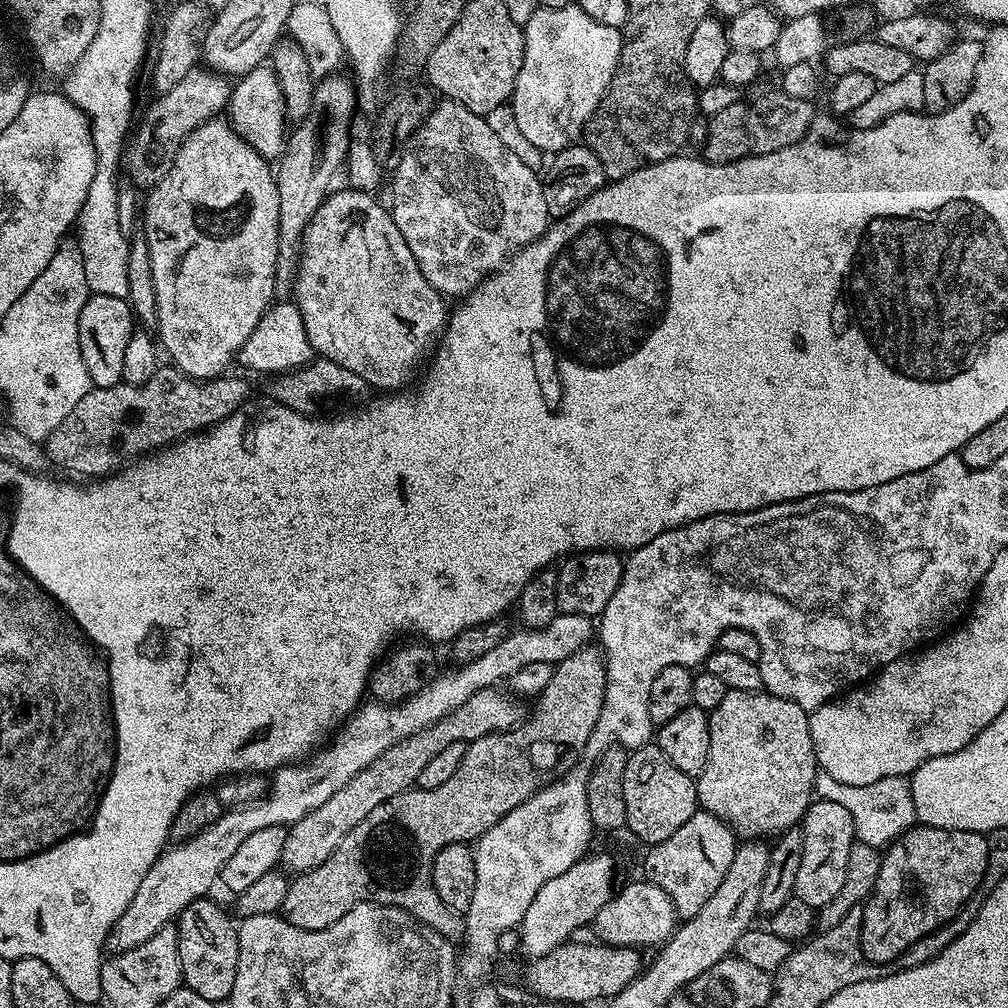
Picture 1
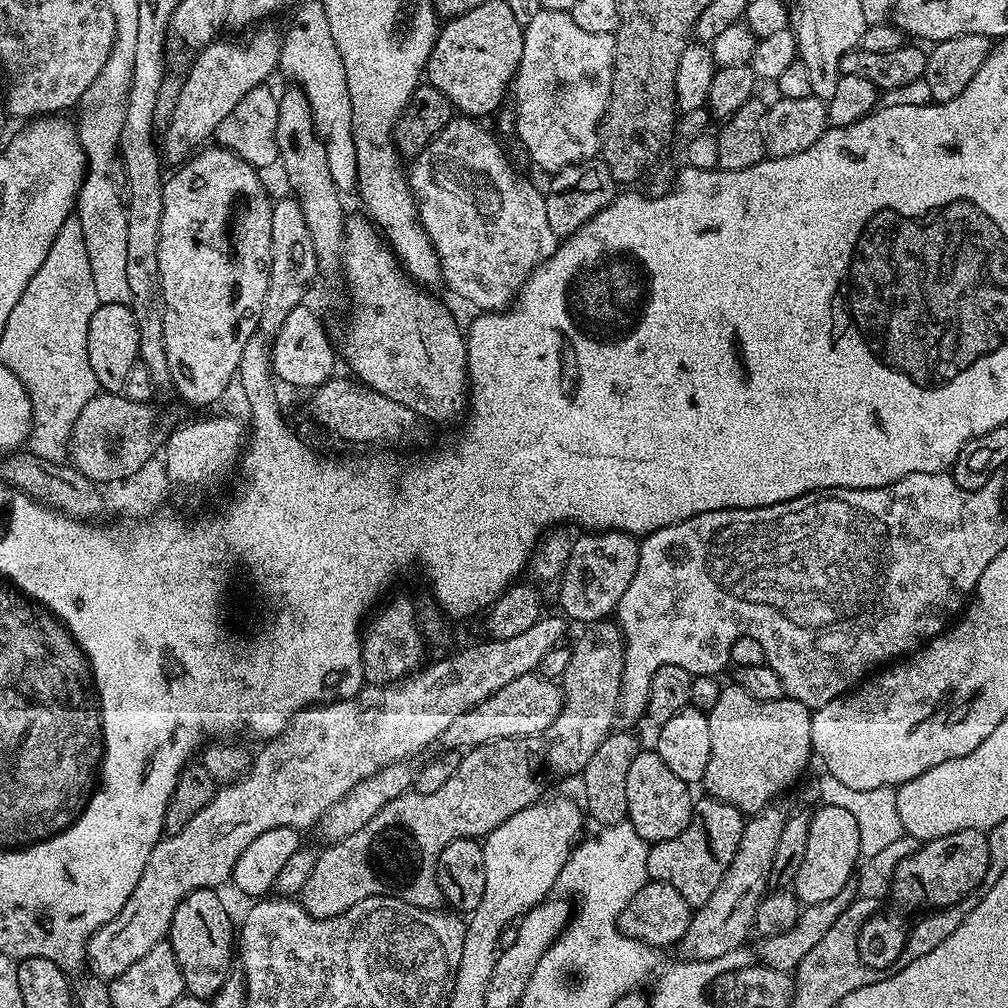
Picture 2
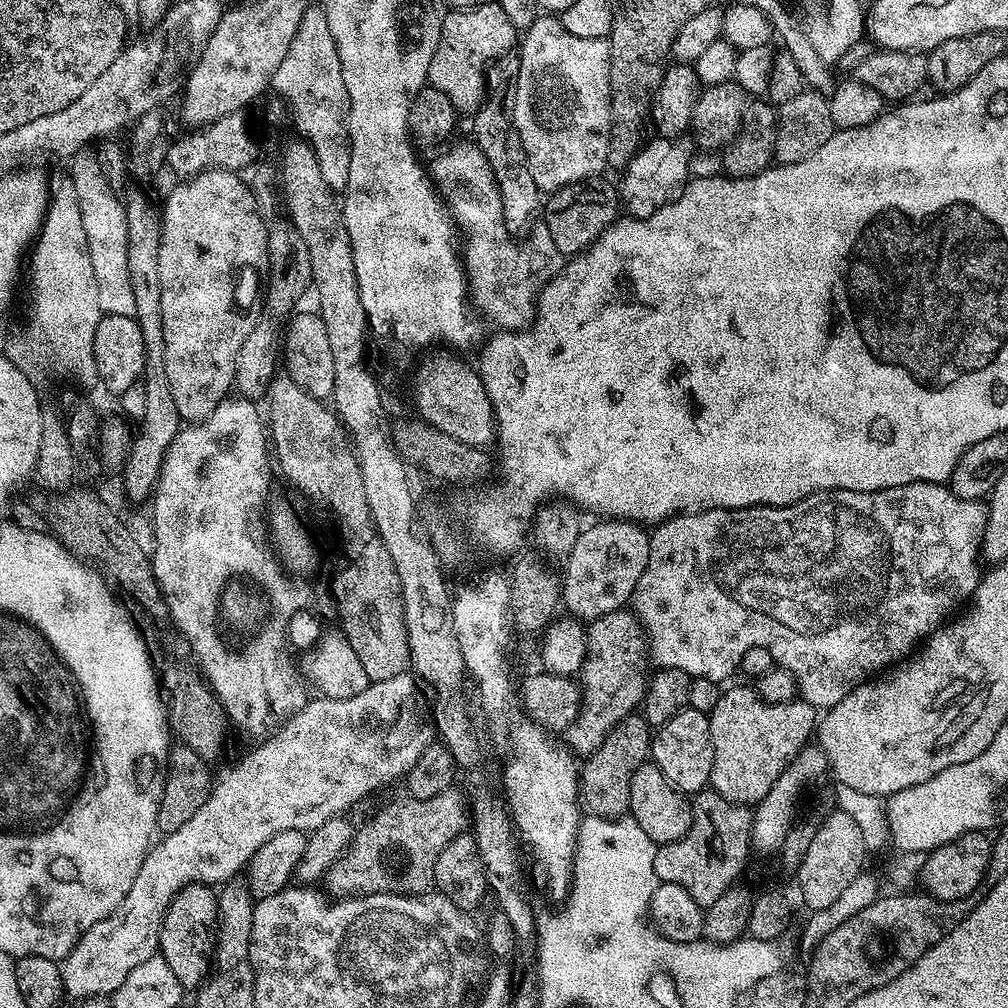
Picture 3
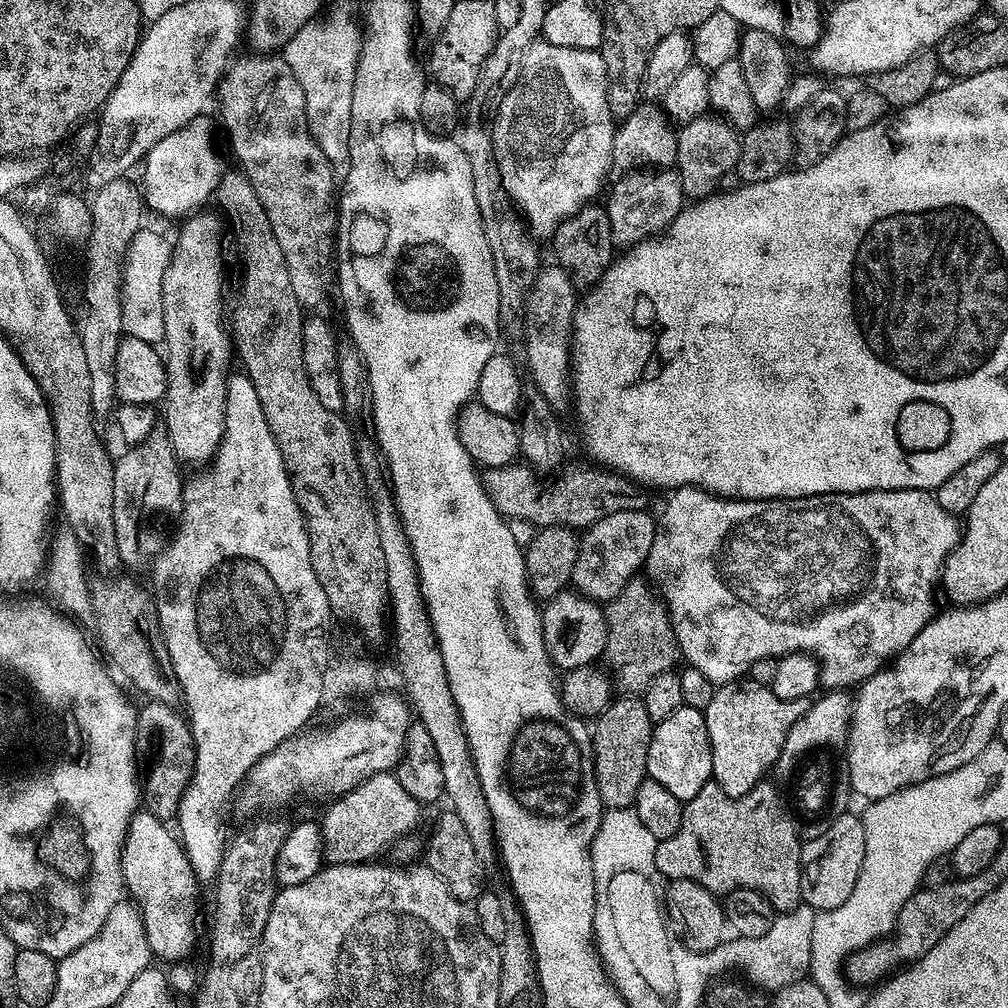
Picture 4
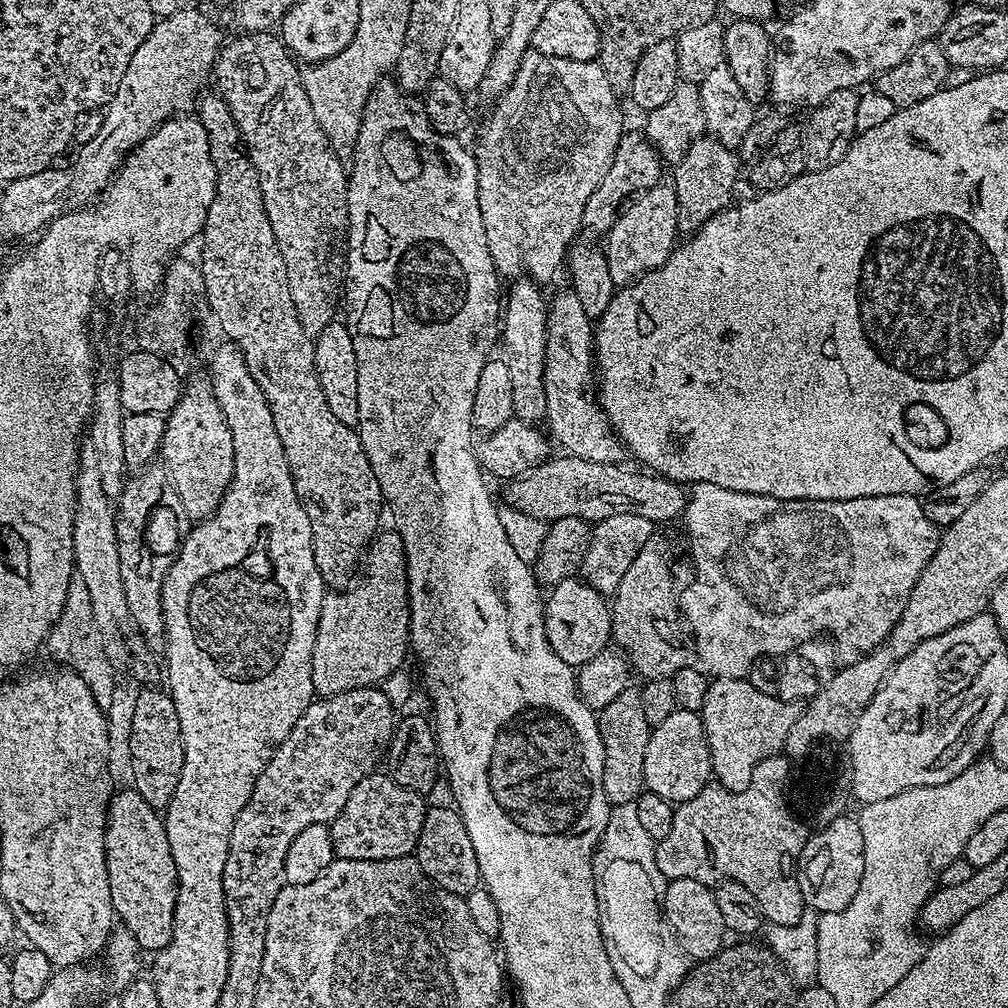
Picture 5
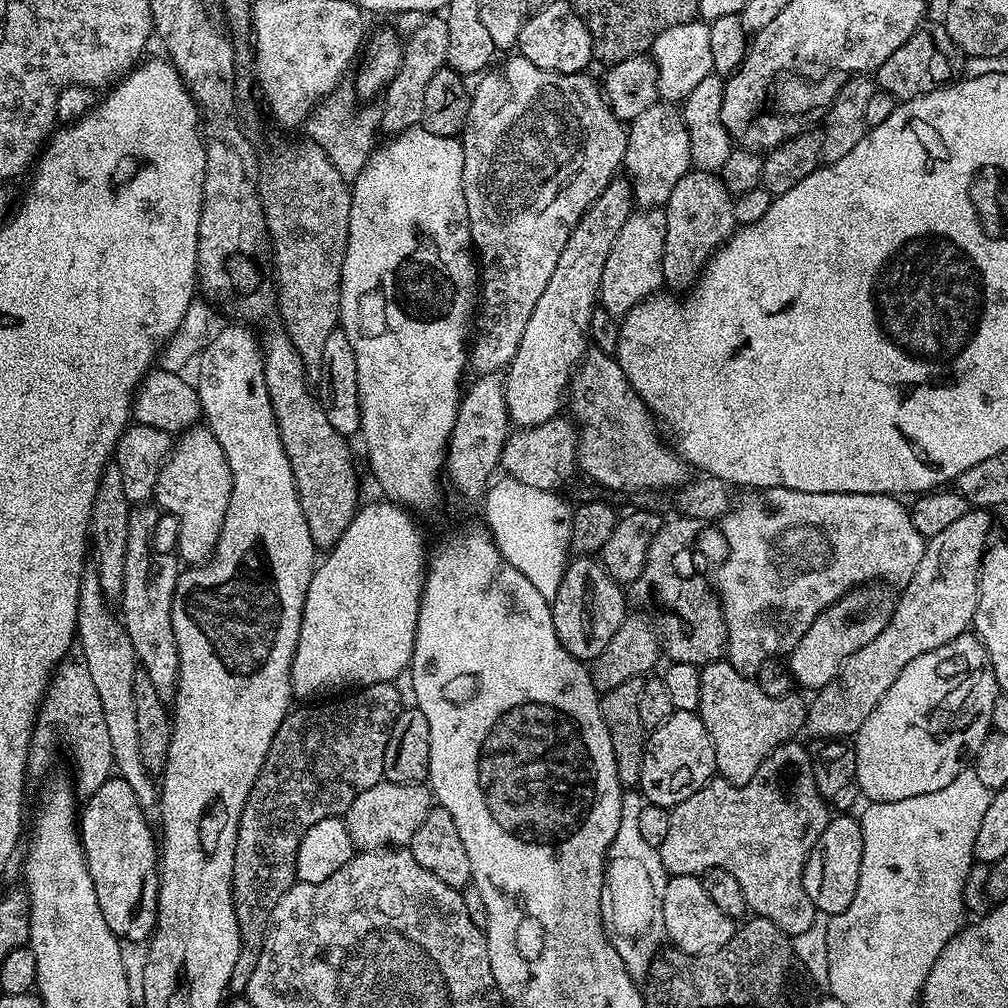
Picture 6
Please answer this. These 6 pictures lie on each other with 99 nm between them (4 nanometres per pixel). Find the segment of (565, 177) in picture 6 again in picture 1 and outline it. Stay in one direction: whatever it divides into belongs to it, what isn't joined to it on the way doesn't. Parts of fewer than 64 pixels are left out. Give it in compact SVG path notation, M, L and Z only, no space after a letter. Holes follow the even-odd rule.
M574 2L570 6L562 6L561 8L545 8L543 6L537 8L534 15L530 18L528 24L523 25L524 30L524 57L522 58L522 70L518 70L518 82L512 91L510 105L512 108L514 121L522 136L526 138L530 144L536 146L543 154L555 154L569 148L571 144L577 143L584 135L584 126L590 117L594 114L594 110L598 106L598 102L602 102L604 91L610 86L612 75L616 72L616 67L620 61L620 51L622 50L622 42L624 37L621 29L614 26L602 26L602 22L594 22L594 18L590 18L590 14L586 14L586 10L582 10L579 3Z

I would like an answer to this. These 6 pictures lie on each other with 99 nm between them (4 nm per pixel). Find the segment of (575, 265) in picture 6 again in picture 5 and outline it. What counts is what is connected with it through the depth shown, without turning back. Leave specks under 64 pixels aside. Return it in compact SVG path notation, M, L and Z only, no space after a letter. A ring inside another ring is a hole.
M629 131L618 142L618 150L614 154L614 162L610 162L610 170L606 170L606 178L598 182L598 190L590 194L590 199L586 201L586 210L580 219L581 225L592 232L606 234L614 226L617 215L626 201L635 196L637 192L644 192L647 188L652 188L661 183L660 168L662 161L659 152L642 138L639 131Z

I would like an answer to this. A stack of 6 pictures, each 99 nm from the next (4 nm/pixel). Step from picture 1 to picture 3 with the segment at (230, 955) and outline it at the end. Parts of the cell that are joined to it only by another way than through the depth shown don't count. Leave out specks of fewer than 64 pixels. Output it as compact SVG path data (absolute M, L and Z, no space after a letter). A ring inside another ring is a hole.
M187 884L164 911L160 927L159 955L166 958L170 970L186 990L199 989L208 979L212 967L212 950L216 946L217 893L207 884Z

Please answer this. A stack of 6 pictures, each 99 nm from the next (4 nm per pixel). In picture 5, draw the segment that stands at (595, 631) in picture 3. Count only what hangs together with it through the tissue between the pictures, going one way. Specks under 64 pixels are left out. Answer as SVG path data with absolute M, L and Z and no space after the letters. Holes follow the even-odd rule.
M654 534L638 550L630 570L618 590L611 593L612 640L621 648L633 673L645 681L666 680L678 670L691 668L697 663L696 643L688 630L688 622L680 610L678 584L672 581L672 544L666 537Z

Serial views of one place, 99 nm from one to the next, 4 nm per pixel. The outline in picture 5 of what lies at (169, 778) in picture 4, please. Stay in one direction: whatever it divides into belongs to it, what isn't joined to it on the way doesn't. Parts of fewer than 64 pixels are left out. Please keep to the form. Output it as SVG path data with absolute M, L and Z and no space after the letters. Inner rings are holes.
M144 686L139 691L132 704L132 729L128 732L128 756L132 759L130 784L150 807L164 810L170 798L174 798L184 761L178 710L174 710L171 695L163 687Z

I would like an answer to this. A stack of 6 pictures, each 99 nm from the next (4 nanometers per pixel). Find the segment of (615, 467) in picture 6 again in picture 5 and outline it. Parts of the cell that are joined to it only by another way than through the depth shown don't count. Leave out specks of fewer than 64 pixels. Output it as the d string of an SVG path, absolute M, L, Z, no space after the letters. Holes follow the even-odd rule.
M564 290L551 297L548 309L548 341L544 351L544 385L546 386L546 421L551 439L561 444L569 456L586 458L590 462L603 464L624 464L626 449L623 440L612 431L608 415L600 407L598 399L598 369L594 363L594 321L582 310L582 301L578 294Z

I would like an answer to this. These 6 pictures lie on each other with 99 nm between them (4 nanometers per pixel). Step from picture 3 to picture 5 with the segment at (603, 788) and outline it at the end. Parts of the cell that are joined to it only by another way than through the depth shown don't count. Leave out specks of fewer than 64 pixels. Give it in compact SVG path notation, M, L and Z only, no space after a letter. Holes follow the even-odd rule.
M629 686L598 713L602 746L604 747L604 765L602 766L602 786L606 790L609 804L635 804L636 799L646 791L644 771L646 770L646 746L650 742L652 728L646 722L642 710L640 688Z

